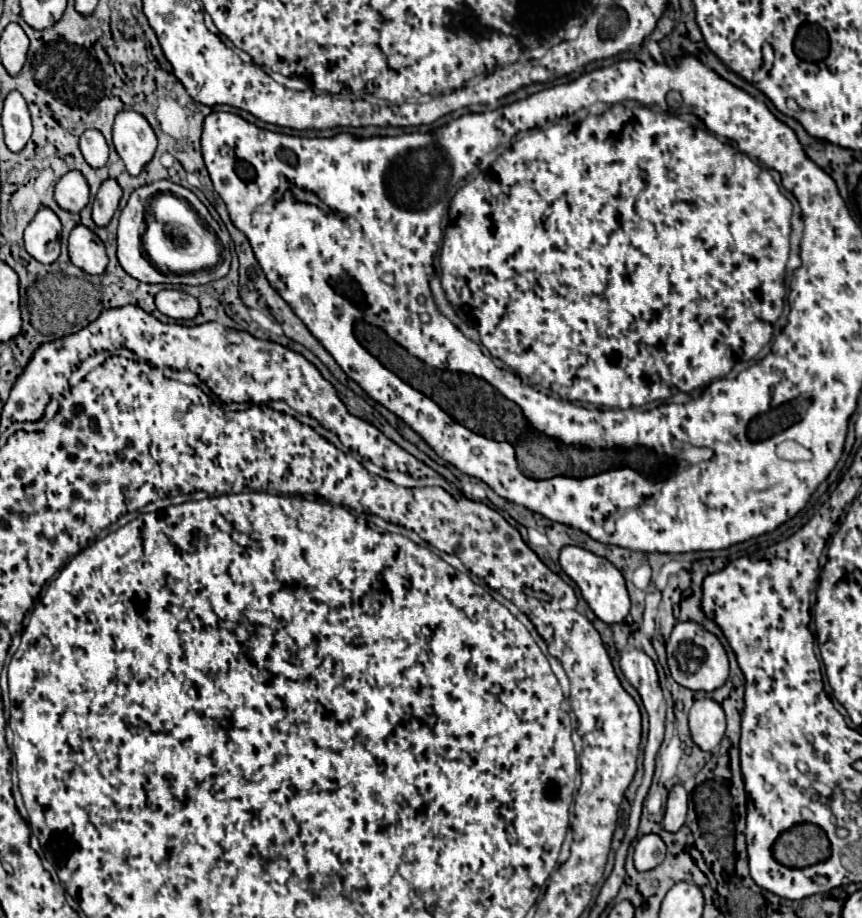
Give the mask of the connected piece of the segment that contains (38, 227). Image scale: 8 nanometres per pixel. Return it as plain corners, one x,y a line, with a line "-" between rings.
42,208
24,232
26,252
40,264
54,264
60,256
60,230
62,224
58,216
52,210

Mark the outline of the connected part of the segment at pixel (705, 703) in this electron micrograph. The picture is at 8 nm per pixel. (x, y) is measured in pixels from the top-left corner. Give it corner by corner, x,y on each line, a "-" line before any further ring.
710,698
696,700
688,718
694,744
704,752
712,752
720,744
726,730
722,706

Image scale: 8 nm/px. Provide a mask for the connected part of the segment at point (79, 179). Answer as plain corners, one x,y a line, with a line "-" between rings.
78,170
64,174
56,184
54,200
62,210
78,214
88,204
88,184
84,176

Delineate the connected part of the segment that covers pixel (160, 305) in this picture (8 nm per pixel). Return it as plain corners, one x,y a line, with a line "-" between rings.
162,290
156,296
156,308
174,320
192,320
200,310
194,296
178,290

